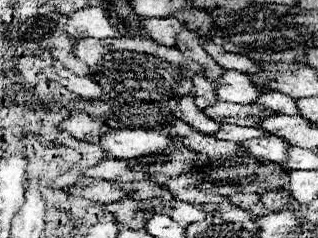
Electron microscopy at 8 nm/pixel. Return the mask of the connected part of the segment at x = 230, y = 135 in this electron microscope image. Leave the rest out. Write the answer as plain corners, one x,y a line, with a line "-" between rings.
223,123
219,127
217,133
213,133
215,139
223,139
223,141
233,141
233,143
241,143
247,139
255,139
255,137
263,137
265,131
257,129
257,127
239,127
239,125
231,125
231,123

